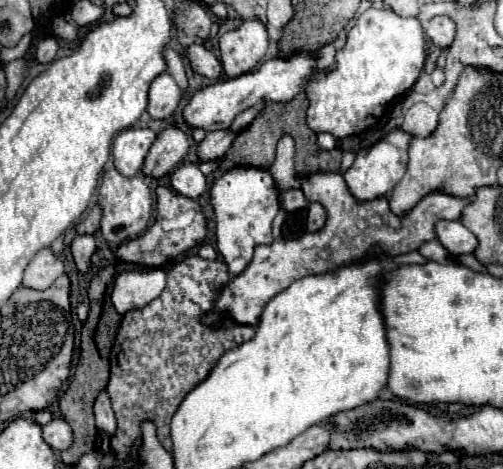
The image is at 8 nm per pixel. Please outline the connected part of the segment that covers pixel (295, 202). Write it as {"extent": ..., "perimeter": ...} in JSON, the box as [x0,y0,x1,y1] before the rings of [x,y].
{"extent":[280,190,306,212],"perimeter":[[[286,190],[280,194],[280,208],[284,212],[294,212],[294,210],[302,210],[306,206],[306,198],[302,194],[302,190]]]}

